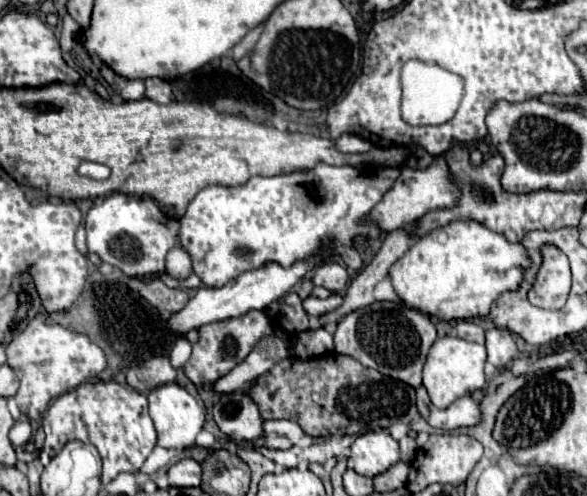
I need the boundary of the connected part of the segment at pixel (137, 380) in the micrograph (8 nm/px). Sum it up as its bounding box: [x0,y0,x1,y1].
[127,357,177,393]

